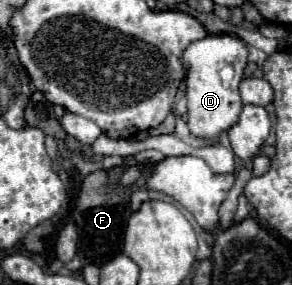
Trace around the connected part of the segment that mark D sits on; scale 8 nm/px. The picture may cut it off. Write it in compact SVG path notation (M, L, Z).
M207 34L205 38L189 44L183 52L183 66L187 70L187 126L193 136L217 138L237 122L243 108L239 82L247 66L247 56L249 44L233 34Z

